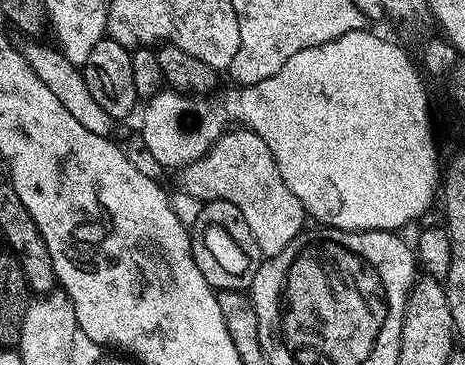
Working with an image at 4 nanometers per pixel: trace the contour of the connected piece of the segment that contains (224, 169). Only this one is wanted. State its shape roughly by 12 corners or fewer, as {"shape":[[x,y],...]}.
{"shape":[[247,127],[183,166],[183,192],[242,211],[265,258],[305,228],[270,147]]}

